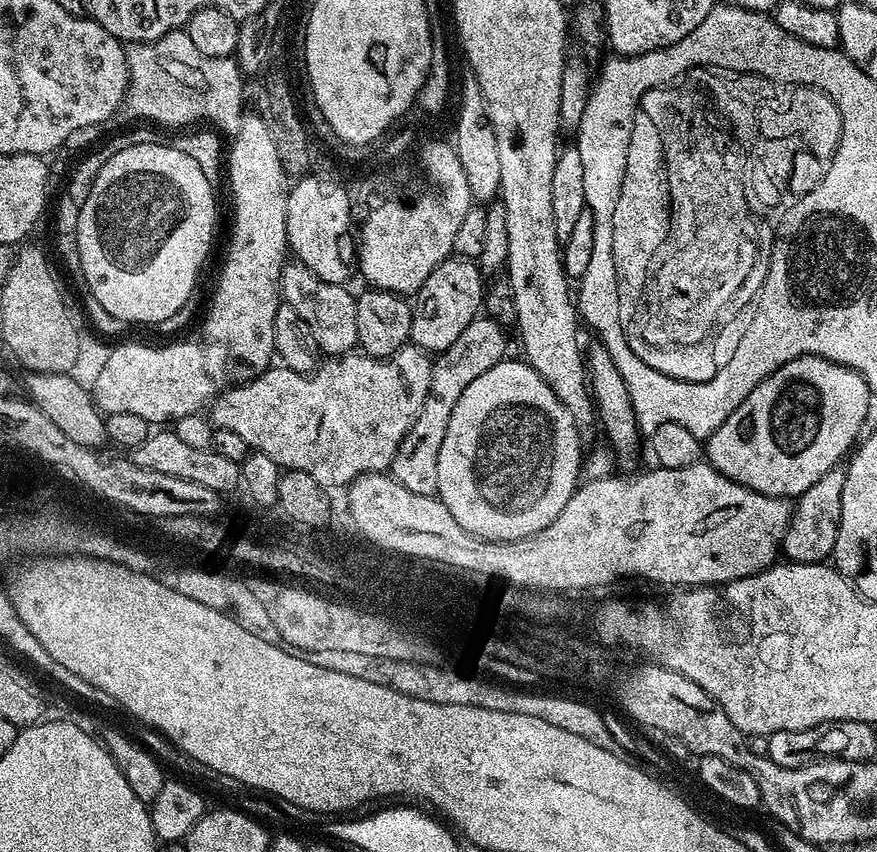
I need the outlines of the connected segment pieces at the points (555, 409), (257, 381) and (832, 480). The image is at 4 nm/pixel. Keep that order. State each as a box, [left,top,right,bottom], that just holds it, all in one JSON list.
[[438,358,582,540],[211,346,433,490],[781,466,845,564]]

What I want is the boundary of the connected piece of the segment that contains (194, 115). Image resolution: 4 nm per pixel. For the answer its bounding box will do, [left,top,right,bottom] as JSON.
[124,29,243,134]

